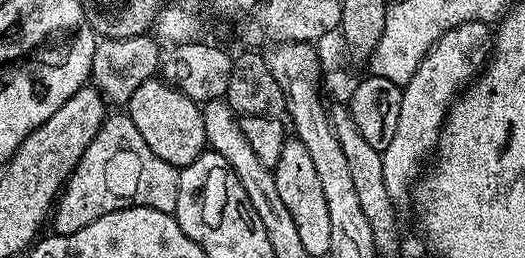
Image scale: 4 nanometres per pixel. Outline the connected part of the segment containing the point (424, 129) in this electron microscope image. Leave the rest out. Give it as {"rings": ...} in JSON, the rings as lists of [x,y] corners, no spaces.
{"rings":[[[465,22],[456,28],[452,28],[435,46],[429,50],[406,85],[402,87],[402,100],[400,104],[400,121],[396,127],[396,136],[392,136],[392,144],[382,151],[382,163],[384,164],[384,182],[388,184],[388,196],[392,196],[395,204],[407,201],[416,179],[423,173],[427,165],[426,157],[433,155],[438,149],[438,142],[442,138],[442,128],[446,124],[446,118],[450,115],[450,108],[462,91],[478,77],[492,54],[492,30],[485,22]]]}

